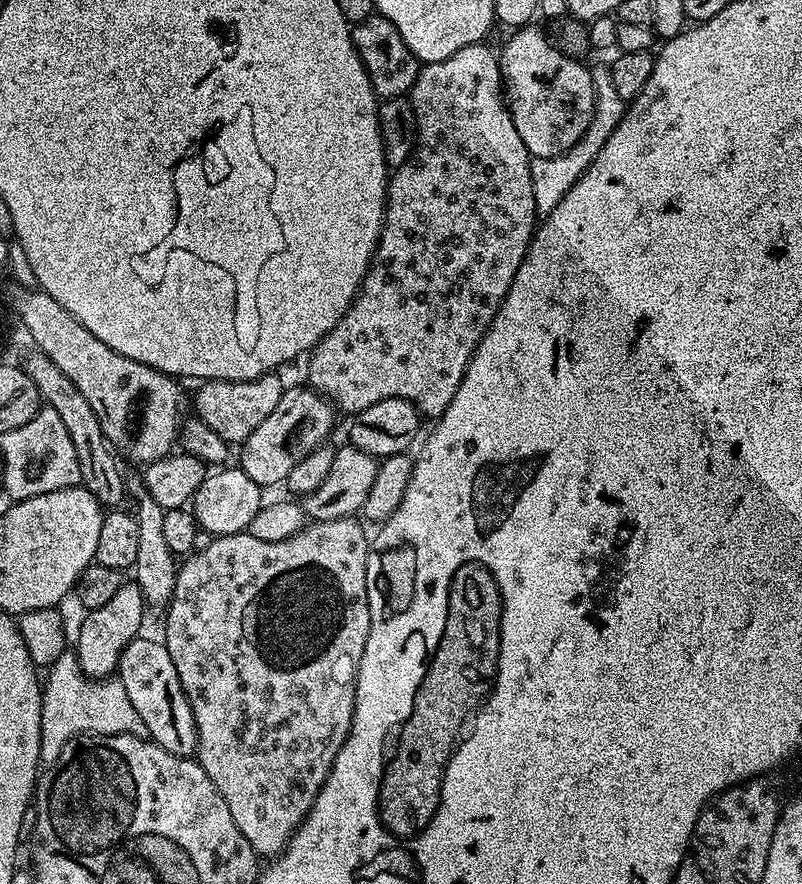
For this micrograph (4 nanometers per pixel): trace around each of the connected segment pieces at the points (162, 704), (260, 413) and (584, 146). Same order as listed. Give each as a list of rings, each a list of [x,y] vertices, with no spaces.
[[[146,636],[131,640],[120,655],[116,674],[125,687],[134,710],[137,710],[142,722],[146,724],[148,736],[175,756],[195,757],[198,734],[194,714],[182,690],[182,682],[178,682],[178,672],[163,641]]]
[[[275,371],[267,372],[265,376],[259,376],[253,380],[246,382],[230,382],[229,380],[205,380],[199,385],[200,388],[196,392],[196,412],[195,415],[210,430],[214,430],[214,434],[218,434],[218,438],[225,440],[229,446],[243,445],[246,438],[250,438],[250,434],[254,434],[254,430],[258,430],[258,426],[262,426],[263,420],[270,415],[270,410],[274,410],[274,406],[278,406],[278,398],[282,398],[286,384],[276,377]]]
[[[593,67],[591,73],[596,87],[596,109],[586,134],[582,134],[582,138],[578,138],[578,142],[574,142],[574,146],[570,146],[570,150],[550,158],[535,158],[530,166],[530,182],[534,186],[534,206],[537,217],[548,216],[558,206],[558,202],[562,202],[562,198],[566,196],[570,186],[574,186],[574,182],[578,182],[578,178],[582,178],[585,170],[592,165],[594,158],[598,158],[598,150],[602,150],[602,146],[606,146],[606,138],[610,138],[610,134],[614,134],[618,122],[622,122],[624,117],[626,102],[614,87],[611,67]]]

